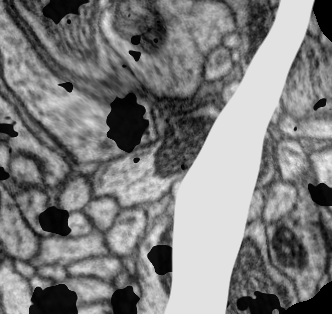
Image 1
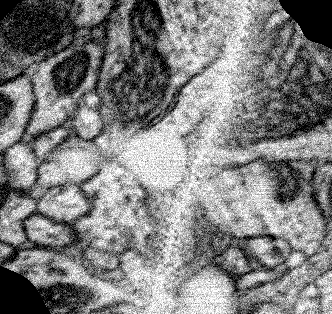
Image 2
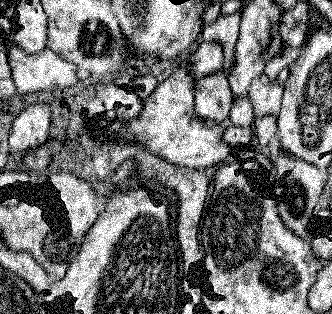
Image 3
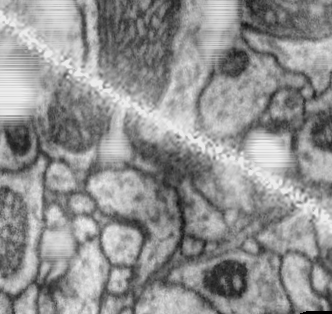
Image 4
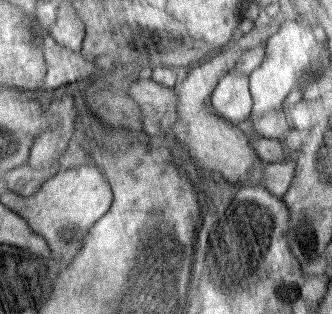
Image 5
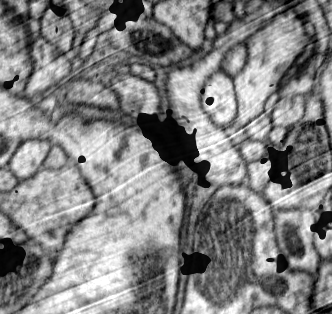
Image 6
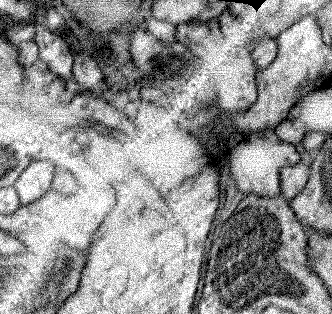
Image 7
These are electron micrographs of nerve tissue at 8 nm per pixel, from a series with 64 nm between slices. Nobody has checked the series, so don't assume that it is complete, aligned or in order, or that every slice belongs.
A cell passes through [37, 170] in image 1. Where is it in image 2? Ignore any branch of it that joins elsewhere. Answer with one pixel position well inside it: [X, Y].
[89, 122]

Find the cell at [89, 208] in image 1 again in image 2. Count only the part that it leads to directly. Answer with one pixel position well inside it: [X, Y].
[64, 203]

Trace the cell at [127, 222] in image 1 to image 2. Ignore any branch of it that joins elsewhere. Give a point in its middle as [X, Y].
[43, 231]

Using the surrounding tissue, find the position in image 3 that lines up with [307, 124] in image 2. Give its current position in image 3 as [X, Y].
[92, 298]

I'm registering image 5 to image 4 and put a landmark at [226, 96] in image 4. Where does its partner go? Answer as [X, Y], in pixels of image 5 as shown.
[82, 204]

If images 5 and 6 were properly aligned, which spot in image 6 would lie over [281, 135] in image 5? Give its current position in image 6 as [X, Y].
[261, 136]

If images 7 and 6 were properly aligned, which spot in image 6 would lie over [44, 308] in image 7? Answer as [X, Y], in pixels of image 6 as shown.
[21, 302]

